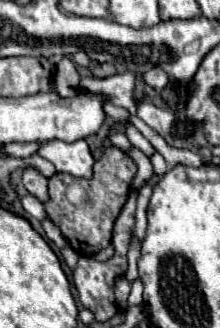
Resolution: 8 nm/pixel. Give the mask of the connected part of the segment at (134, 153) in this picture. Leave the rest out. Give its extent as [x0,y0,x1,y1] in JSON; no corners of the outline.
[128,149,154,191]

